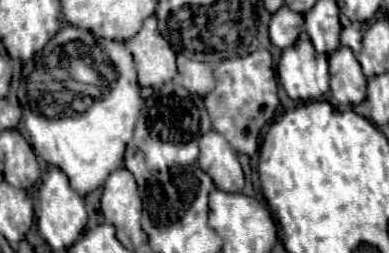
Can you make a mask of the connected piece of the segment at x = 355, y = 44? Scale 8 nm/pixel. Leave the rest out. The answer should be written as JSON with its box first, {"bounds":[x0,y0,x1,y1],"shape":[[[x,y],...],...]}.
{"bounds":[341,28,363,52],"shape":[[[343,28],[343,32],[341,32],[341,46],[347,46],[353,52],[359,52],[361,50],[361,38],[363,38],[361,30],[357,30],[357,28]]]}

